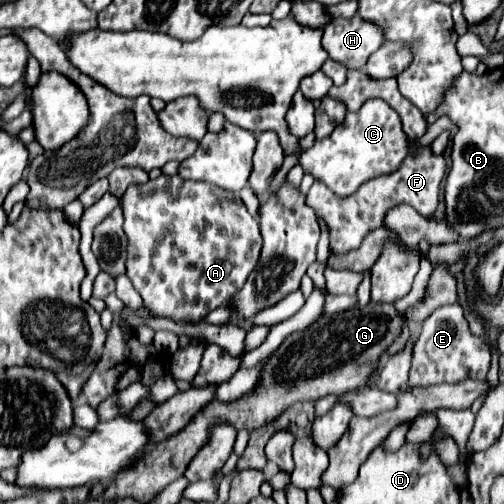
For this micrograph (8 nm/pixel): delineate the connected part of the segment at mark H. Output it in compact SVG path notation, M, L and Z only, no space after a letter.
M362 16L334 18L324 28L324 50L350 70L364 68L368 56L384 44L384 30Z

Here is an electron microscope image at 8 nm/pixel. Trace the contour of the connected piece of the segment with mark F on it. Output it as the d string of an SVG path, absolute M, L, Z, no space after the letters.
M420 148L418 156L406 156L404 164L388 174L388 176L378 176L368 182L364 182L352 196L340 198L332 190L324 188L324 184L314 182L310 188L310 200L306 204L314 208L318 216L326 220L330 226L330 250L332 254L348 254L350 250L360 248L362 240L366 238L368 232L384 226L384 216L388 214L390 208L398 204L408 204L422 216L430 218L440 202L440 186L442 180L448 174L448 164L444 156L436 156L432 148Z

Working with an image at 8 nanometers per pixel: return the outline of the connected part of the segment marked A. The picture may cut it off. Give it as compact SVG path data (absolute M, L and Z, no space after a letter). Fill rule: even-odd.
M160 176L142 186L130 186L122 196L124 232L128 236L128 272L144 306L160 318L198 322L214 308L226 304L254 270L262 236L258 220L248 214L244 202L236 192L228 192L204 182L182 180L180 176Z

